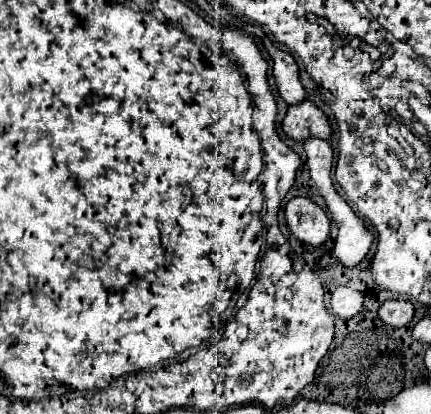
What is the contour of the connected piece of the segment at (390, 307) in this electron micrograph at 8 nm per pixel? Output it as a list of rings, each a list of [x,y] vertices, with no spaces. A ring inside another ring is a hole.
[[[387,300],[379,308],[379,318],[389,326],[407,326],[413,318],[413,304],[409,300]]]

